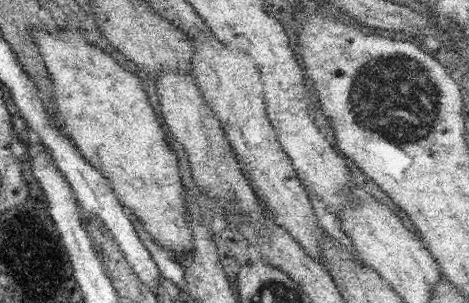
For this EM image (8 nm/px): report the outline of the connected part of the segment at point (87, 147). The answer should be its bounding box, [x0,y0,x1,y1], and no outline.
[29,28,194,261]

